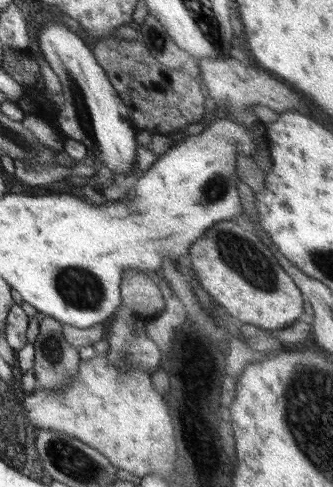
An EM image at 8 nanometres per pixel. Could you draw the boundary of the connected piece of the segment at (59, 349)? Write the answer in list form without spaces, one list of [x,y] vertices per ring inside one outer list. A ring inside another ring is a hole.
[[[43,317],[33,343],[34,379],[42,390],[61,390],[76,375],[79,365],[78,349],[62,337],[62,324]]]

